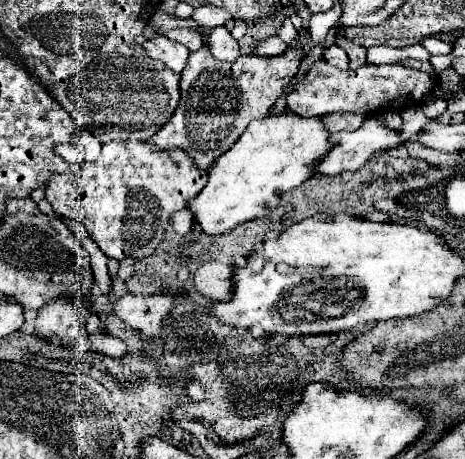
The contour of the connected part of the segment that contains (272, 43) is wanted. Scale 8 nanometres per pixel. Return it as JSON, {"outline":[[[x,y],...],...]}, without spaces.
{"outline":[[[272,36],[272,38],[266,38],[256,48],[256,54],[258,56],[276,56],[276,54],[284,54],[284,50],[288,50],[288,44],[284,40],[280,40],[278,36]]]}

